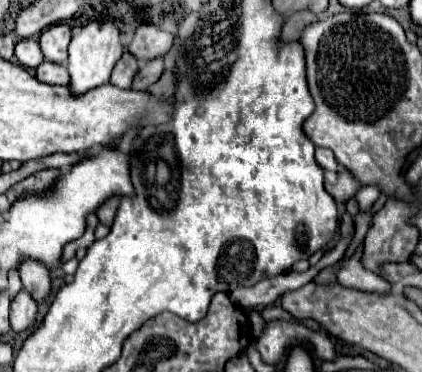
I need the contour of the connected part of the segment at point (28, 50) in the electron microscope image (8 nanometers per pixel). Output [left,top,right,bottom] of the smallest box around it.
[16,38,44,68]

